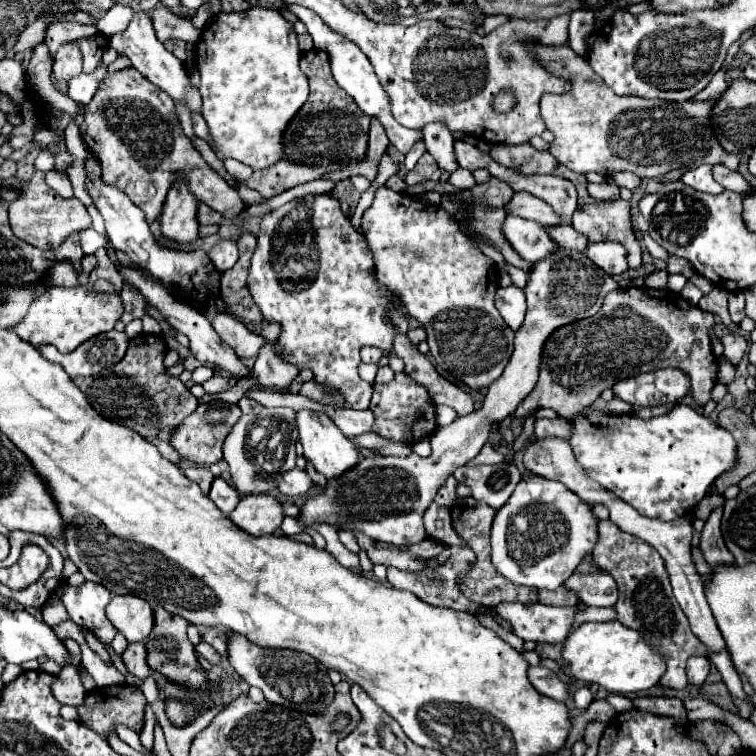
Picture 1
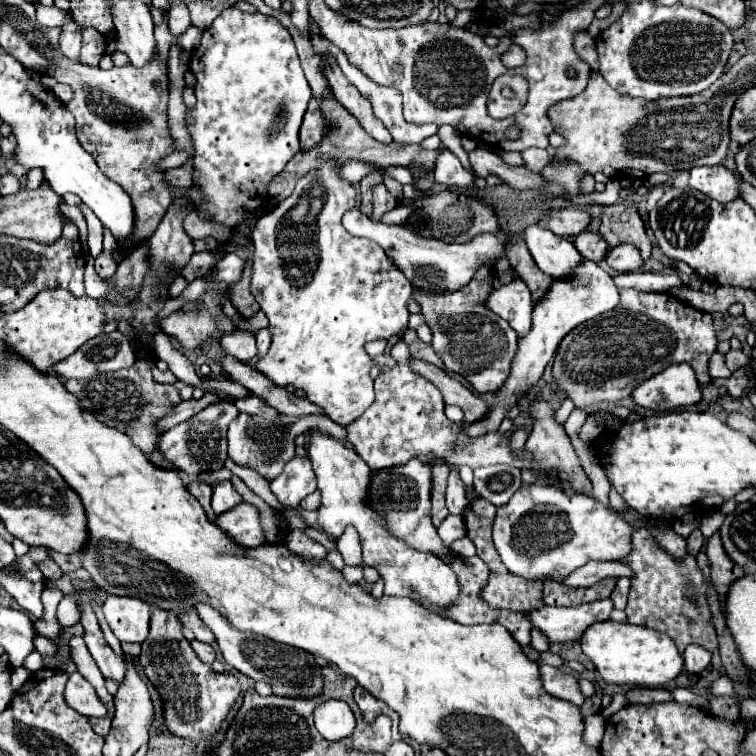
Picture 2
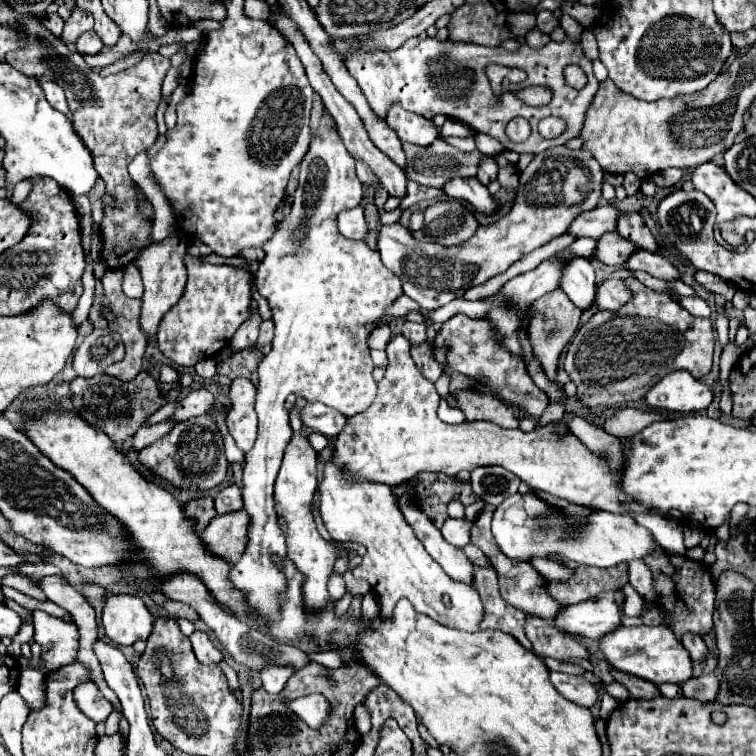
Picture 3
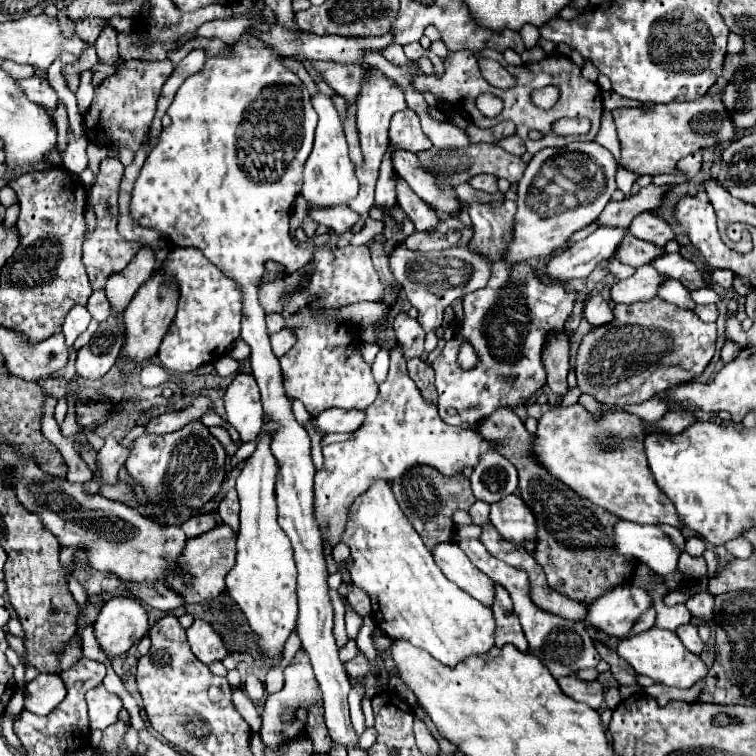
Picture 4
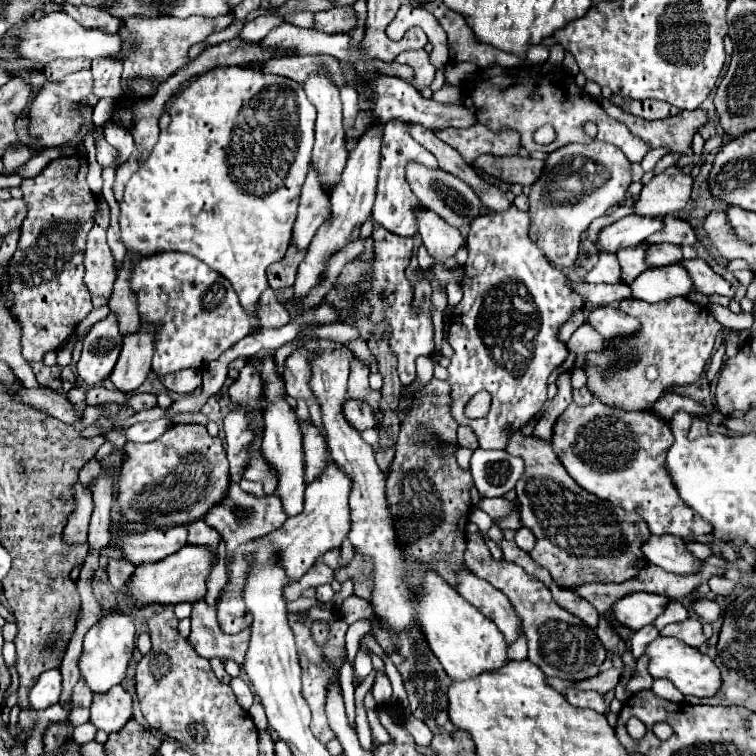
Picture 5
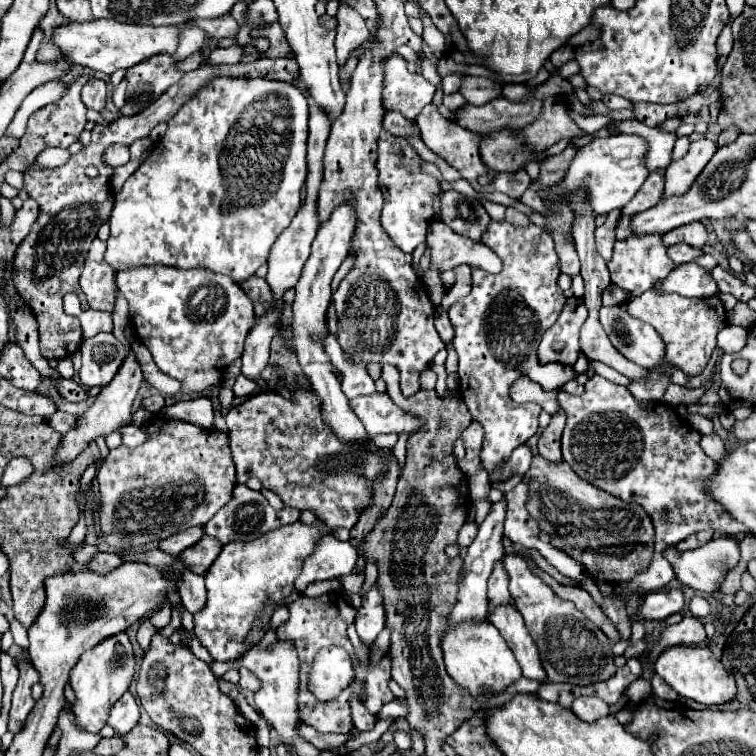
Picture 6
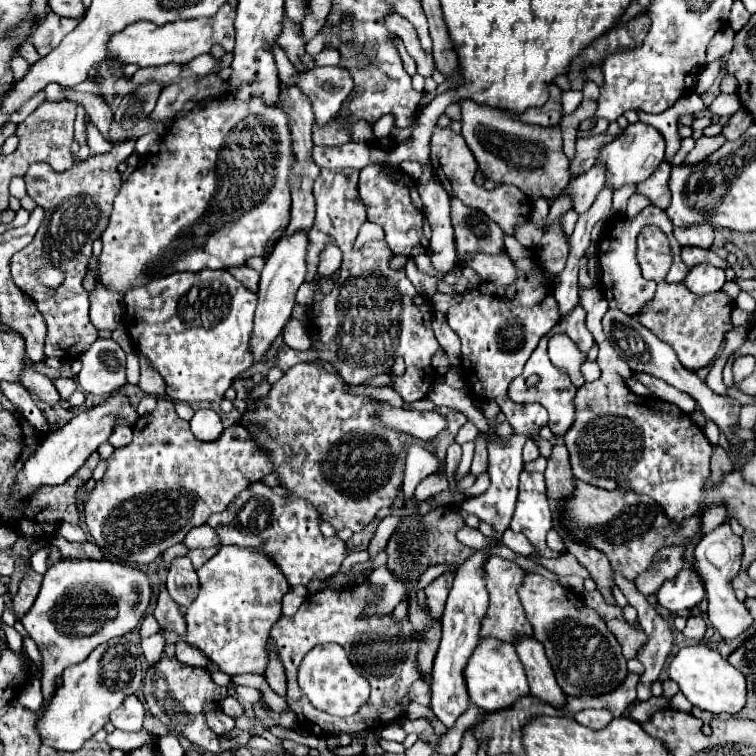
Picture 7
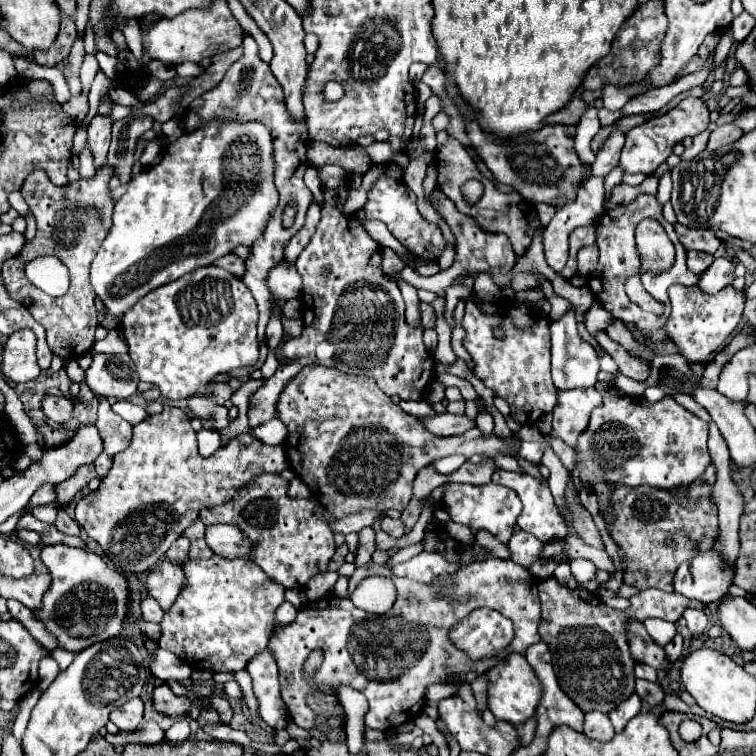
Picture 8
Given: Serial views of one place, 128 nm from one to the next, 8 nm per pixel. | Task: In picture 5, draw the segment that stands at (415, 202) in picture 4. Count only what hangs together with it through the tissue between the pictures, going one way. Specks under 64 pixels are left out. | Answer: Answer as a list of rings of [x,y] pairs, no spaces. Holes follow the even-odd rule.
[[[432,210],[418,212],[418,232],[422,236],[428,254],[440,264],[444,264],[446,258],[452,258],[458,252],[458,248],[466,244],[460,230],[446,224]]]

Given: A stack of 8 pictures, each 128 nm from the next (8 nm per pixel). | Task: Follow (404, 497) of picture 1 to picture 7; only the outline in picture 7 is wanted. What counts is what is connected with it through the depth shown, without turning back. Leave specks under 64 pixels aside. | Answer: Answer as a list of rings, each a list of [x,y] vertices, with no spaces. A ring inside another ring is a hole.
[[[700,264],[692,268],[684,280],[684,284],[694,292],[694,294],[712,294],[718,292],[726,282],[724,270],[716,268],[712,264]],[[524,638],[516,644],[516,652],[520,656],[520,662],[526,668],[530,692],[538,700],[552,704],[554,708],[562,708],[566,696],[564,696],[564,692],[560,692],[560,686],[556,684],[554,672],[544,654],[544,646],[534,638]]]

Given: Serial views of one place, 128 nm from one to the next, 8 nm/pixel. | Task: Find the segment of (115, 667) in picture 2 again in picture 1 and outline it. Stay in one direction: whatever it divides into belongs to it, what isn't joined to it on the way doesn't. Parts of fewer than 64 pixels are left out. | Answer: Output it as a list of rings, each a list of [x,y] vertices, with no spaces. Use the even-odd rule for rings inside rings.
[[[84,582],[78,588],[68,586],[62,602],[70,614],[70,620],[90,630],[102,644],[110,644],[116,636],[116,628],[110,624],[104,612],[110,598],[110,592],[102,588],[102,584]]]

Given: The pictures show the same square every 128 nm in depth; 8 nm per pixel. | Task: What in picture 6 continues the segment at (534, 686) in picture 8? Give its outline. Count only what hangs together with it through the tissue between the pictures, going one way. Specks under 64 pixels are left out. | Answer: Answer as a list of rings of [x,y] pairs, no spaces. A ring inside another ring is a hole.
[[[468,622],[458,626],[448,626],[442,638],[442,650],[444,650],[444,662],[448,674],[454,678],[458,686],[466,688],[474,698],[482,692],[490,692],[490,694],[504,692],[510,684],[514,684],[522,676],[522,670],[512,650],[508,648],[506,640],[502,640],[500,632],[488,622],[480,622],[480,624]]]

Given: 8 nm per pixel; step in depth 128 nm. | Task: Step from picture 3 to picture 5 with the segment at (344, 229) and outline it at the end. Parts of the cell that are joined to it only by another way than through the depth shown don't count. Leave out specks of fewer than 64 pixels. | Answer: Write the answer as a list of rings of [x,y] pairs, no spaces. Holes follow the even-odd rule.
[[[310,166],[306,182],[302,186],[298,216],[292,230],[292,244],[296,246],[296,250],[306,250],[316,230],[328,218],[330,218],[330,198],[320,188],[320,178],[316,176],[316,170]]]

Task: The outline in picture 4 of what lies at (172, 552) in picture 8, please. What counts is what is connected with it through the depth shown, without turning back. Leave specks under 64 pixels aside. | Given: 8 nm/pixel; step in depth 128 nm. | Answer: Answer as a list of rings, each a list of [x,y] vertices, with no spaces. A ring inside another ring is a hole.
[[[194,620],[194,624],[186,630],[188,644],[198,660],[210,664],[214,660],[224,660],[228,656],[228,648],[222,636],[210,626],[206,620]]]

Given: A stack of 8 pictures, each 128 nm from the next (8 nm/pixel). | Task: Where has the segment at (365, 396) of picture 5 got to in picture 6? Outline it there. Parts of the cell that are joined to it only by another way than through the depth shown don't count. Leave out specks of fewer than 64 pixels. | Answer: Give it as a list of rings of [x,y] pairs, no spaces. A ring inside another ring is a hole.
[[[328,333],[323,341],[324,350],[328,352],[328,358],[332,358],[332,364],[342,372],[344,380],[342,380],[342,390],[348,396],[348,399],[354,396],[370,395],[376,391],[375,382],[368,374],[365,366],[356,366],[350,364],[344,358],[344,352],[340,348],[340,344],[336,342],[334,334]]]

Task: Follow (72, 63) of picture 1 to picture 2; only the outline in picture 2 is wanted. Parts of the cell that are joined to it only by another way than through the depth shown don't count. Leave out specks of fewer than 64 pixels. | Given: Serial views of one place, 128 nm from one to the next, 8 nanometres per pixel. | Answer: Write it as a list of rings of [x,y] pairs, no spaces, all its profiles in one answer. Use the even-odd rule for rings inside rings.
[[[66,20],[66,24],[62,26],[62,34],[60,34],[60,50],[68,56],[78,60],[80,56],[80,46],[82,46],[82,24],[76,24],[76,20]]]

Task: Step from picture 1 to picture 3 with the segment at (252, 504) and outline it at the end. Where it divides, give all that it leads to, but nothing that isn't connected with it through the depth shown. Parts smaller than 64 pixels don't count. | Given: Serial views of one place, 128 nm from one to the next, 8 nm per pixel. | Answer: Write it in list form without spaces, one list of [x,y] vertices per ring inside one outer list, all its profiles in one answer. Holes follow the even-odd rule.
[[[242,510],[216,516],[208,528],[200,532],[200,540],[210,554],[216,554],[216,558],[228,564],[236,564],[248,542],[248,520],[248,514]]]

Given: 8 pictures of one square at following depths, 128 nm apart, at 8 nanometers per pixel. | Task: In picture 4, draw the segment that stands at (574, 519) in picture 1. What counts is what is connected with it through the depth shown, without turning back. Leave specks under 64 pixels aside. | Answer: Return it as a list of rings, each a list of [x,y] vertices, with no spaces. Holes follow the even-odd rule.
[[[516,494],[492,504],[490,520],[496,530],[510,542],[522,546],[526,540],[536,542],[536,520],[524,500]],[[620,520],[614,526],[614,550],[638,558],[660,576],[674,572],[682,554],[672,538],[658,526],[644,526],[628,520]]]

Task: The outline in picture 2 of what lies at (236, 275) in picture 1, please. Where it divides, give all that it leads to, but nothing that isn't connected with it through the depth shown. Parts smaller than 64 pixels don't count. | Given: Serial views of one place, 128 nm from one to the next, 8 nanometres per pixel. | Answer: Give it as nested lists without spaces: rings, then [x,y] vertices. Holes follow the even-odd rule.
[[[250,264],[244,268],[242,280],[232,290],[232,304],[238,310],[238,314],[242,310],[244,318],[250,318],[250,316],[254,316],[260,310],[260,306],[254,300],[254,296],[250,294]]]

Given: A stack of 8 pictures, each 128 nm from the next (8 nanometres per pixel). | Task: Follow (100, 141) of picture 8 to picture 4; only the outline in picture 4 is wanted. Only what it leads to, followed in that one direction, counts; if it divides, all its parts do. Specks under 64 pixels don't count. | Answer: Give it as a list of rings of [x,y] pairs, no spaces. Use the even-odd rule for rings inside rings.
[[[104,28],[104,32],[100,34],[100,38],[96,40],[94,44],[96,48],[96,54],[98,54],[98,60],[102,64],[110,64],[110,66],[116,66],[118,62],[118,40],[116,40],[116,30],[112,28]]]

